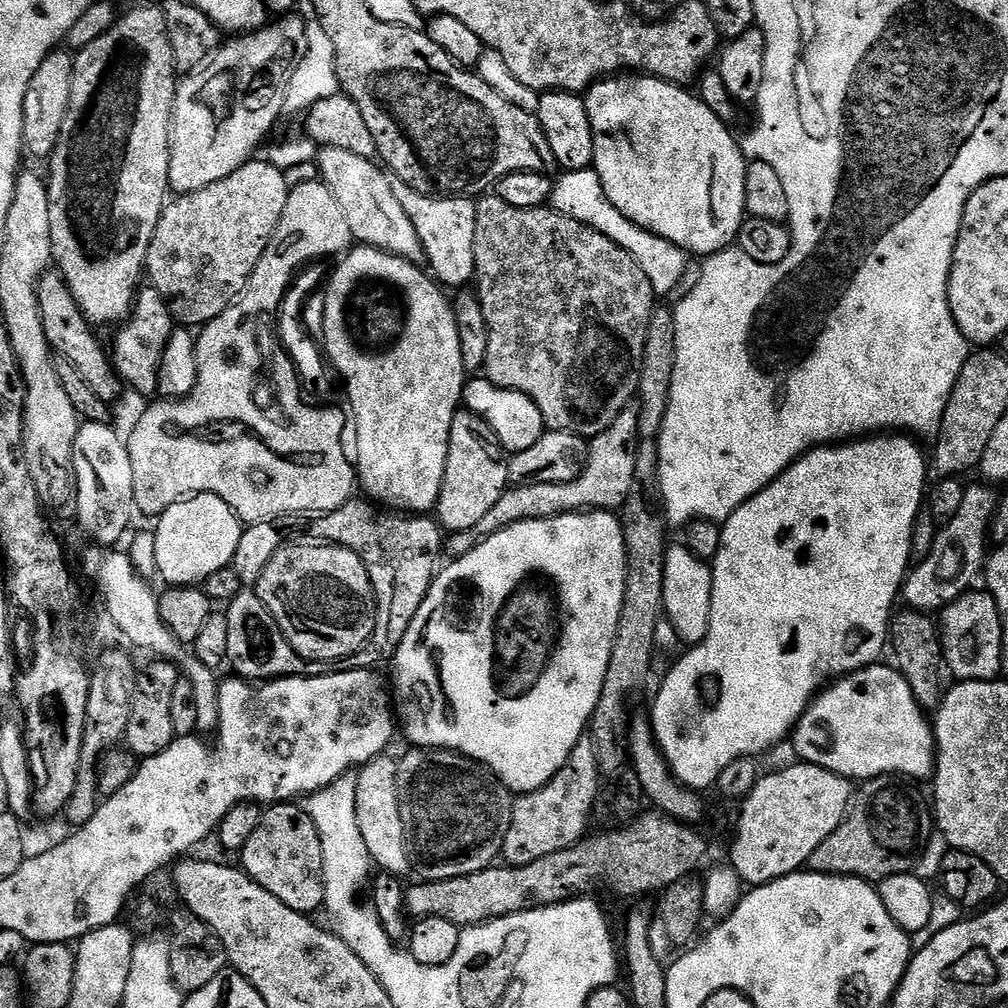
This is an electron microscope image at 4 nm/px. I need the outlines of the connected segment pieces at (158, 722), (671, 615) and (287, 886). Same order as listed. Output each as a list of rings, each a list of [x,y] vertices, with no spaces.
[[[152,658],[147,662],[149,664],[136,673],[134,698],[130,698],[130,722],[126,722],[123,739],[127,751],[140,760],[162,754],[162,750],[177,739],[174,722],[170,719],[170,706],[174,703],[174,686],[178,686],[182,678],[180,670],[171,661]]]
[[[683,543],[668,548],[664,563],[662,598],[666,623],[675,630],[681,645],[695,646],[703,642],[710,630],[710,602],[712,601],[712,569]]]
[[[296,802],[271,805],[261,815],[258,830],[254,830],[250,842],[238,853],[238,864],[244,873],[262,890],[274,894],[278,902],[286,902],[290,910],[316,914],[324,906],[324,863],[322,842],[318,838],[318,826]]]

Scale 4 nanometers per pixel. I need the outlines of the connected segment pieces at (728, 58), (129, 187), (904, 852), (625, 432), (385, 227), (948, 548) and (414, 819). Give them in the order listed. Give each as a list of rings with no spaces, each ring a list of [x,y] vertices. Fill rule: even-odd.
[[[753,26],[746,34],[742,34],[736,40],[727,41],[726,47],[719,53],[720,75],[711,70],[705,71],[699,79],[700,96],[704,104],[696,96],[688,93],[687,87],[679,84],[669,84],[667,80],[657,80],[655,76],[647,74],[620,74],[615,78],[604,78],[592,85],[583,97],[584,108],[588,111],[590,126],[594,134],[594,158],[592,163],[594,171],[600,176],[601,184],[605,188],[605,194],[608,195],[609,202],[616,207],[626,219],[632,220],[638,227],[645,232],[652,232],[662,239],[668,240],[674,246],[678,247],[685,254],[700,256],[696,258],[707,258],[716,252],[723,252],[729,246],[728,243],[735,241],[740,235],[740,228],[746,219],[746,170],[749,161],[745,160],[741,145],[738,140],[732,137],[732,132],[726,125],[720,121],[720,116],[724,120],[730,120],[734,116],[734,104],[730,98],[733,96],[742,103],[751,105],[756,99],[758,90],[762,86],[762,66],[766,66],[766,42],[759,28]]]
[[[163,7],[132,8],[102,38],[75,53],[70,106],[58,146],[47,161],[52,264],[85,320],[92,326],[119,325],[128,313],[146,272],[150,242],[170,196],[170,129],[178,73]]]
[[[891,776],[863,781],[855,793],[842,826],[810,854],[807,867],[824,876],[856,876],[859,880],[879,882],[915,869],[928,839],[934,835],[931,815],[920,816],[920,804],[911,783]]]
[[[635,407],[625,408],[614,422],[602,434],[591,437],[588,446],[588,461],[578,478],[574,482],[565,484],[521,484],[519,486],[509,487],[507,492],[498,498],[498,503],[482,518],[475,530],[470,532],[453,532],[447,537],[446,552],[449,557],[455,558],[464,556],[471,548],[475,548],[485,536],[493,536],[496,532],[501,532],[504,528],[509,528],[511,524],[517,524],[523,520],[545,520],[551,516],[566,516],[569,512],[583,513],[585,510],[620,510],[623,509],[628,496],[632,493],[632,488],[636,484],[636,475],[634,474],[634,462],[636,461],[636,443],[640,440],[640,431],[638,430],[639,411]]]
[[[326,148],[319,154],[319,179],[328,187],[330,194],[334,194],[338,206],[342,206],[353,241],[370,248],[380,248],[411,264],[423,265],[426,260],[424,247],[414,230],[414,222],[406,210],[402,210],[402,202],[398,202],[389,173],[379,163],[358,158],[358,154],[350,154],[350,150]]]
[[[965,487],[962,506],[943,525],[936,536],[928,557],[920,565],[907,573],[902,585],[902,600],[909,609],[919,613],[936,614],[948,607],[973,587],[976,575],[981,575],[986,564],[984,547],[990,544],[992,513],[996,511],[997,497],[987,492],[989,489]]]
[[[413,747],[404,757],[399,757],[398,802],[408,833],[408,858],[411,867],[421,881],[449,880],[462,878],[466,874],[480,872],[493,867],[504,850],[506,830],[510,830],[513,793],[500,782],[500,778],[489,772],[483,764],[469,760],[455,752],[447,750],[429,750]]]

